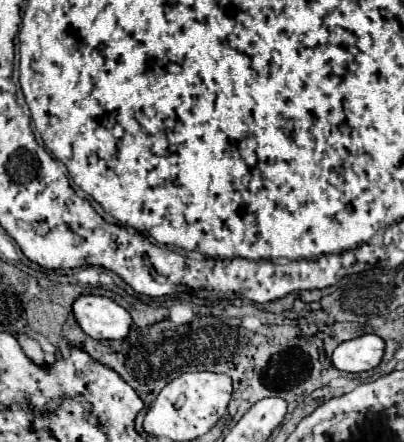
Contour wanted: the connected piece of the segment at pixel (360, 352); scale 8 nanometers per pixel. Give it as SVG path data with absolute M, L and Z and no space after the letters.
M361 335L341 343L333 353L333 365L341 371L359 373L377 367L383 359L385 341L379 335Z

